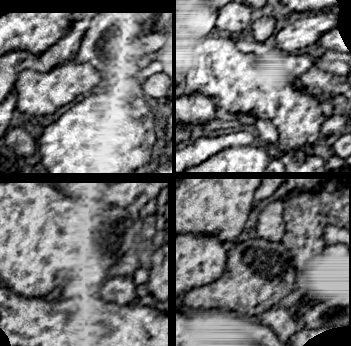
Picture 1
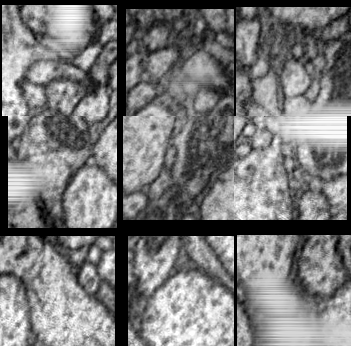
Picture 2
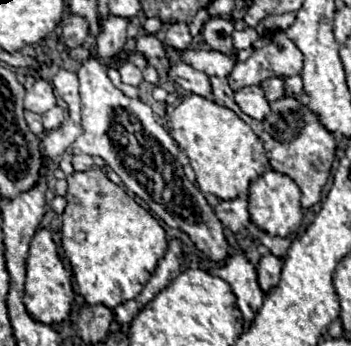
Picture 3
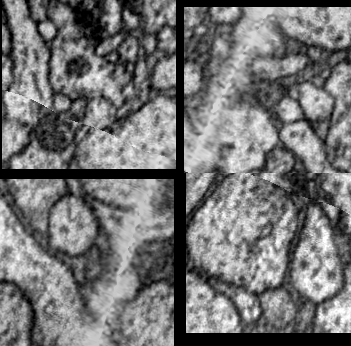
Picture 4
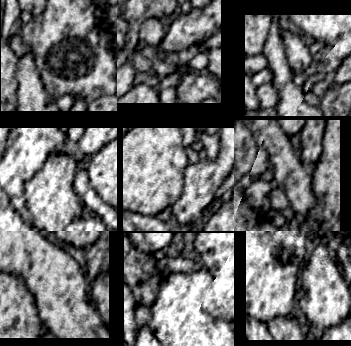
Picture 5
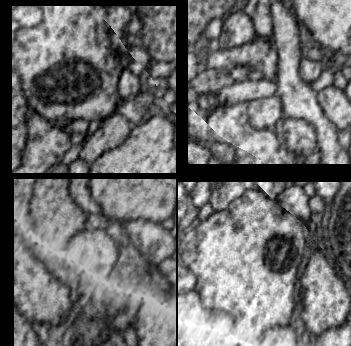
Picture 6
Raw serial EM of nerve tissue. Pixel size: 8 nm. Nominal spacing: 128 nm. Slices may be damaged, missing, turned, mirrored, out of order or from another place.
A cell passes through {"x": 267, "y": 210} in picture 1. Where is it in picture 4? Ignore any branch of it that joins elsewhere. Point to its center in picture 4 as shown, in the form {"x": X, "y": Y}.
{"x": 100, "y": 113}

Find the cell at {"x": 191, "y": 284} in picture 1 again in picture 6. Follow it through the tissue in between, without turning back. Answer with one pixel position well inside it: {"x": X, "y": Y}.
{"x": 90, "y": 255}

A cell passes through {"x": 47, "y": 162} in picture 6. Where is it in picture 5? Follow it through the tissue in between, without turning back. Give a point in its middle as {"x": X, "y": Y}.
{"x": 35, "y": 136}

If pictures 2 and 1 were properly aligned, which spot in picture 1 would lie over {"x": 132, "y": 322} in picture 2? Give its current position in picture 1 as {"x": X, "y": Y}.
{"x": 57, "y": 295}

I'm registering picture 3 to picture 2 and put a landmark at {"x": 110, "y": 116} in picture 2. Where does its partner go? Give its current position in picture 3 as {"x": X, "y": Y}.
{"x": 239, "y": 108}

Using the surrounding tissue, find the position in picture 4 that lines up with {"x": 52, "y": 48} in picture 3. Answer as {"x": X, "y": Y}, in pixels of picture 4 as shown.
{"x": 290, "y": 46}

